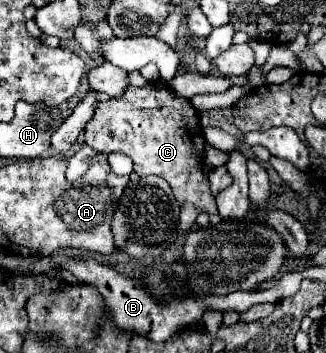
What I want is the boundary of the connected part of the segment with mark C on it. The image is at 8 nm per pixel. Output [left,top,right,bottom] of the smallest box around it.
[83,81,223,235]

